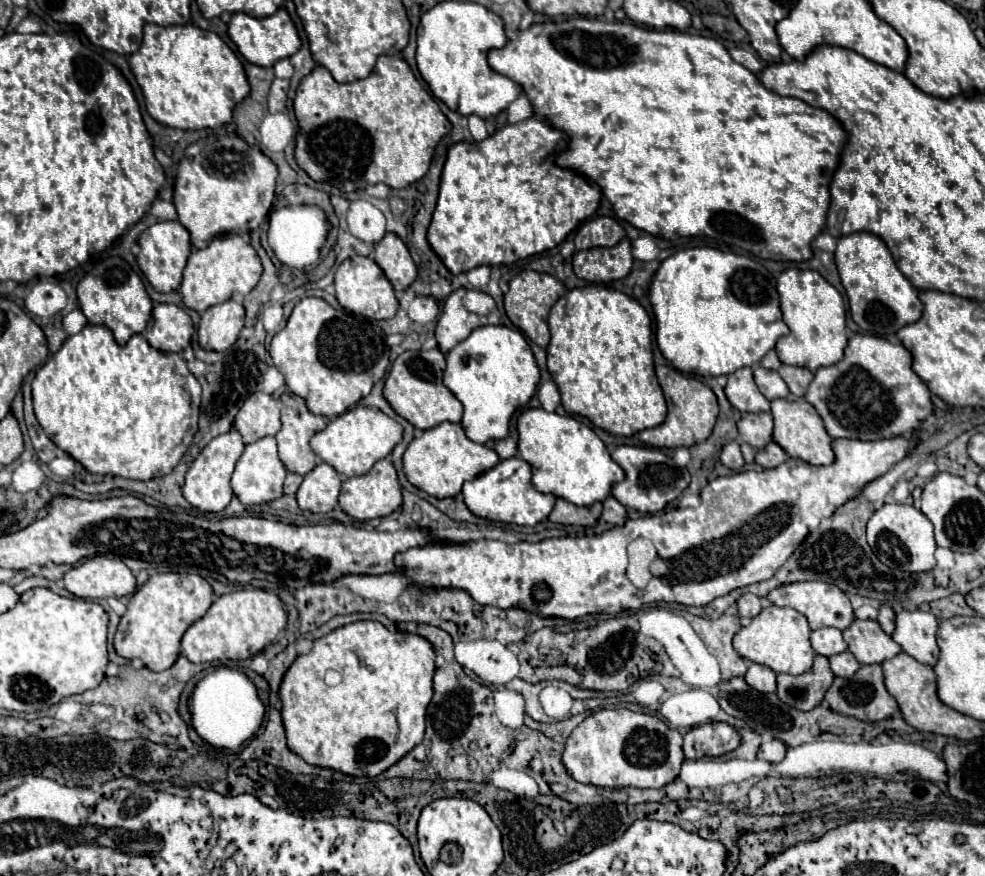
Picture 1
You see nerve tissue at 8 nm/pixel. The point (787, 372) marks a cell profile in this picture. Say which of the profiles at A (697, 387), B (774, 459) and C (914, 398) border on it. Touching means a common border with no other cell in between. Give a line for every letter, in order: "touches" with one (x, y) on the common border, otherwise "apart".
A: apart
B: apart
C: touches (809, 384)

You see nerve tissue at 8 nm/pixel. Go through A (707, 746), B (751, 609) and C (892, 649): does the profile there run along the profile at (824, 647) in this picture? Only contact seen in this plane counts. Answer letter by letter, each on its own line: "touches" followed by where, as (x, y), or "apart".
A: apart
B: apart
C: touches (843, 640)

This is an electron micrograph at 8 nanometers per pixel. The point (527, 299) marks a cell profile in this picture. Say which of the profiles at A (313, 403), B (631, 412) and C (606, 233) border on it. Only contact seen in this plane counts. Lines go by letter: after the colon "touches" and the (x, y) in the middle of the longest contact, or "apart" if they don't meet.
A: apart
B: touches (547, 319)
C: apart

